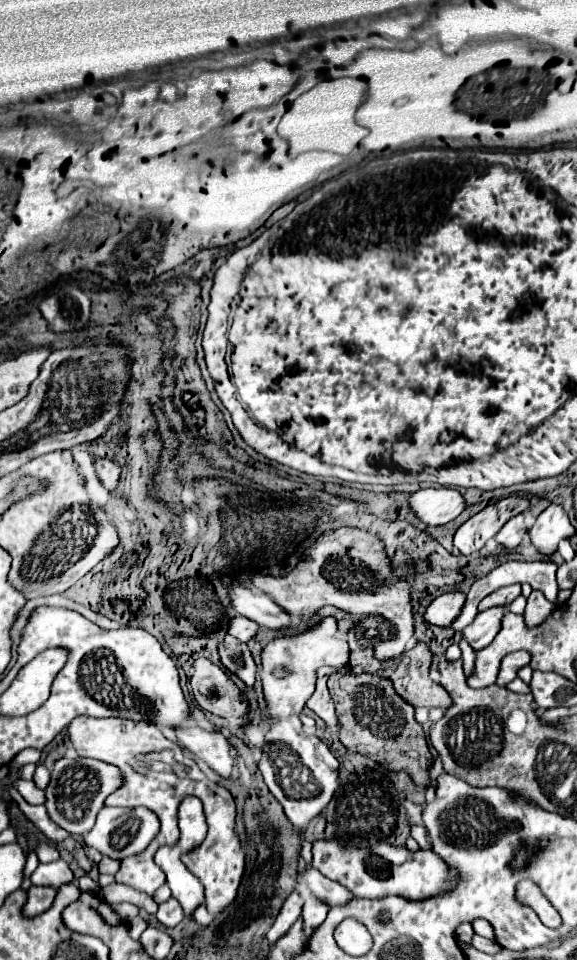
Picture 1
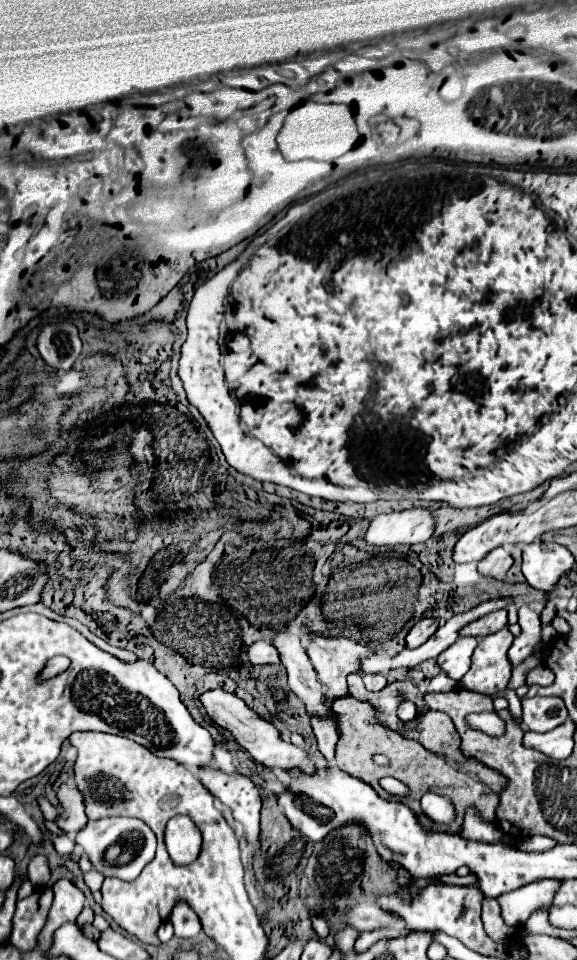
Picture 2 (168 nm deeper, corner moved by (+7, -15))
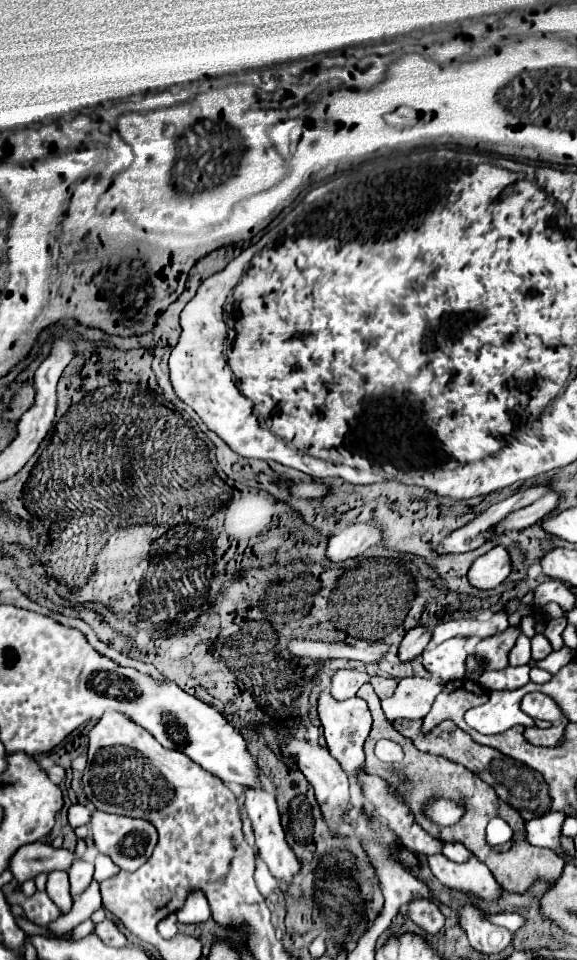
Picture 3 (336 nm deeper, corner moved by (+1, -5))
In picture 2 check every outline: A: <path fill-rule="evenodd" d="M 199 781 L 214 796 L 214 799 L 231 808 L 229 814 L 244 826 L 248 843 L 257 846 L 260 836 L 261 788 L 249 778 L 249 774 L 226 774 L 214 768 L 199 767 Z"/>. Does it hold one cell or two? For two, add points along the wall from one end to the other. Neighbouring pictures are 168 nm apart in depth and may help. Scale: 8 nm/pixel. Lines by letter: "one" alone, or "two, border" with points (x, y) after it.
A: one

